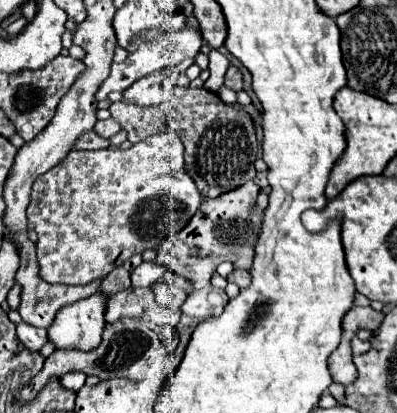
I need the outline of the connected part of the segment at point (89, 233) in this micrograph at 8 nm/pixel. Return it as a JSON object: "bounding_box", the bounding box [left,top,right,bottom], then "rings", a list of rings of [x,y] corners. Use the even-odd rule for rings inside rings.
{"bounding_box":[27,131,203,285],"rings":[[[163,131],[157,135],[151,135],[135,145],[131,145],[127,151],[121,149],[95,149],[95,151],[69,151],[67,157],[55,165],[51,171],[39,175],[33,183],[33,191],[31,191],[31,201],[29,201],[29,211],[27,217],[33,225],[33,229],[39,235],[37,241],[37,261],[41,265],[41,277],[47,283],[65,283],[65,285],[87,285],[95,279],[103,279],[107,273],[111,273],[115,267],[121,267],[127,259],[131,259],[133,255],[141,255],[147,249],[157,249],[169,235],[179,233],[195,215],[195,211],[199,209],[203,197],[199,195],[199,189],[195,189],[195,183],[191,181],[191,177],[185,173],[183,167],[183,143],[179,139],[179,135],[175,131]]]}

